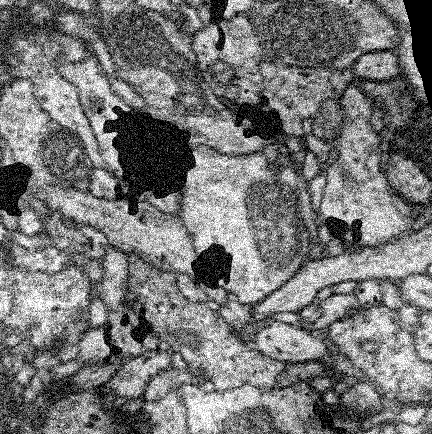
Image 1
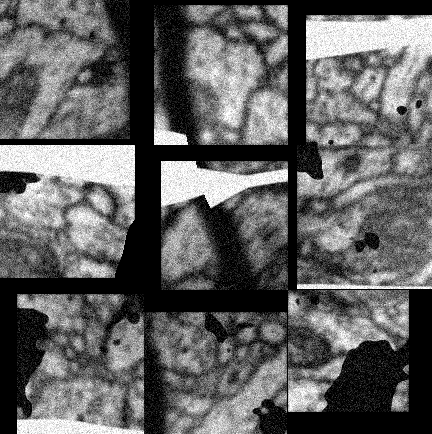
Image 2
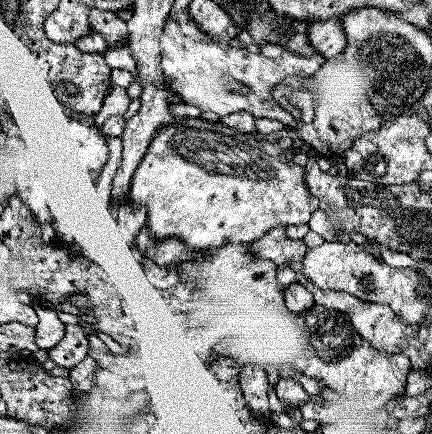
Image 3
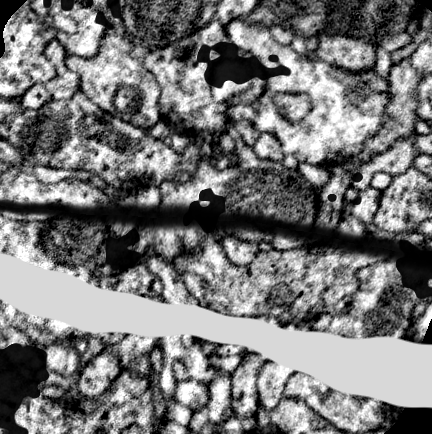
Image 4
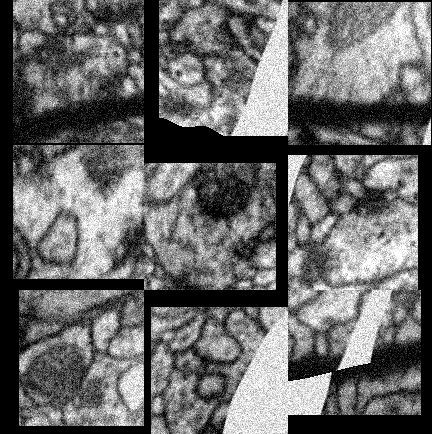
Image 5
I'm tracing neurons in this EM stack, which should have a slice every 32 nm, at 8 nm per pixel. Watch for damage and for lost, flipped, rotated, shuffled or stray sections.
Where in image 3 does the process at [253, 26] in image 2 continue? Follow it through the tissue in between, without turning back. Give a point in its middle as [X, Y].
[313, 240]

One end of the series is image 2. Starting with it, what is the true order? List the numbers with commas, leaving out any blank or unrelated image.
2, 1, 3, 4, 5

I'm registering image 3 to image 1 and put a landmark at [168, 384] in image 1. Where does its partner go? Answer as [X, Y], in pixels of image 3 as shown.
[46, 330]

